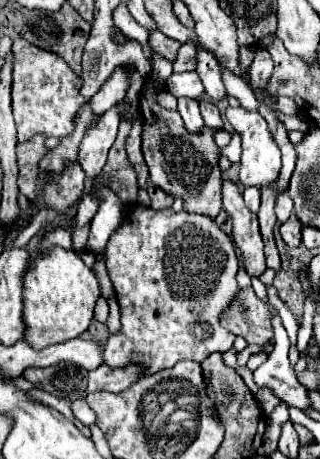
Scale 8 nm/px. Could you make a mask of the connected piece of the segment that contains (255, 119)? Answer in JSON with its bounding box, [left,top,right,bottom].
[226,106,280,188]

